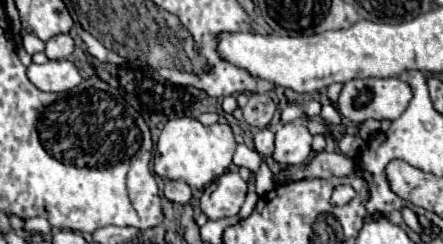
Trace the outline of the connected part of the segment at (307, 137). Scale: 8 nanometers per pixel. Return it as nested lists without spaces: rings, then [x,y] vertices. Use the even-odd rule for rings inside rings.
[[[291,122],[283,124],[275,132],[275,152],[273,160],[281,166],[299,166],[311,154],[311,134],[307,126]]]

